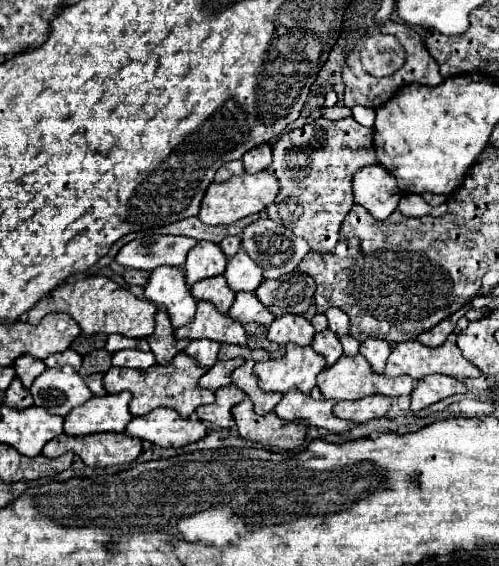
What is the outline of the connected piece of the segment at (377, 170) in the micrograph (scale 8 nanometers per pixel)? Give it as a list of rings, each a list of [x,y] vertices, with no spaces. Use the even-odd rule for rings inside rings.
[[[379,162],[367,166],[353,178],[355,202],[369,210],[369,214],[377,220],[385,220],[395,208],[403,192],[397,188],[395,178],[387,174]]]

